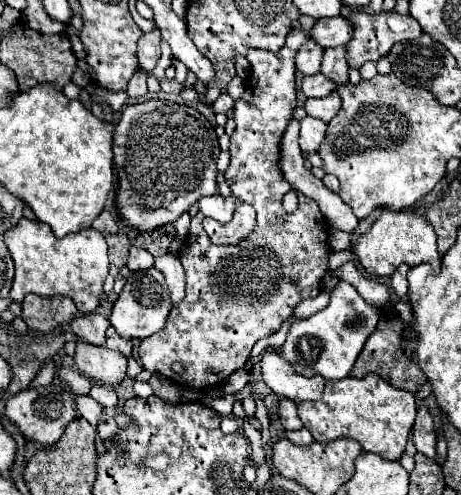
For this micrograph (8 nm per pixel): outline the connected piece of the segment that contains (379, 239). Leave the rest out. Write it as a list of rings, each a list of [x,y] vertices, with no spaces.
[[[383,207],[379,219],[371,225],[371,229],[367,233],[359,235],[355,243],[351,241],[350,233],[331,229],[329,231],[329,247],[333,251],[351,249],[359,257],[361,267],[367,273],[377,275],[377,277],[391,277],[401,263],[407,263],[409,267],[415,267],[415,265],[425,263],[425,261],[431,263],[433,271],[437,273],[439,263],[441,263],[441,255],[437,251],[437,235],[435,235],[435,229],[417,211],[393,211],[389,207]]]

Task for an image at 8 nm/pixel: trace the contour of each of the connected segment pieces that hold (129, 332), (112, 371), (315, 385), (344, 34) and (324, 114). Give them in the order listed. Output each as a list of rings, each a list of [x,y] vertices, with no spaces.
[[[153,267],[153,269],[145,269],[145,271],[135,271],[127,277],[123,291],[119,293],[119,297],[113,305],[109,321],[121,337],[125,337],[125,339],[145,339],[145,337],[149,337],[155,331],[161,331],[165,327],[169,311],[171,311],[169,287],[165,283],[163,273]]]
[[[77,341],[73,359],[79,371],[109,387],[121,383],[127,371],[127,359],[119,351],[103,345],[89,345],[87,341]]]
[[[267,351],[261,357],[261,373],[273,393],[293,401],[317,401],[321,399],[325,387],[323,377],[299,375],[295,367],[289,365],[277,351]]]
[[[337,15],[337,17],[323,17],[315,23],[311,37],[321,45],[321,47],[339,47],[347,45],[353,35],[353,25],[347,17]]]
[[[331,93],[329,97],[323,97],[323,99],[307,99],[305,101],[307,115],[317,117],[325,123],[329,123],[337,115],[339,109],[341,109],[341,99],[337,93]]]

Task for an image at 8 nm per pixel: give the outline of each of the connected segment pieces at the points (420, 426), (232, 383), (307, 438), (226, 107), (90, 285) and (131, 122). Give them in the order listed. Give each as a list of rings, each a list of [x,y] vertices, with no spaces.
[[[425,405],[419,407],[417,411],[417,419],[413,425],[413,441],[419,453],[427,455],[433,461],[439,461],[437,451],[435,451],[435,443],[437,443],[437,435],[433,429],[433,419],[429,415],[428,408]]]
[[[239,369],[237,373],[233,373],[227,381],[227,387],[240,387],[240,391],[249,383],[249,373],[245,369]]]
[[[299,429],[299,431],[287,431],[287,439],[293,441],[295,445],[311,445],[315,439],[313,435],[309,433],[309,429]]]
[[[221,93],[221,97],[213,103],[213,109],[215,109],[215,113],[227,113],[227,111],[231,111],[233,109],[231,95],[229,93]]]
[[[21,219],[13,229],[5,231],[5,245],[15,261],[15,279],[9,297],[1,299],[1,305],[11,303],[21,305],[27,293],[35,295],[67,295],[75,301],[79,313],[91,313],[99,305],[99,295],[103,293],[103,281],[109,273],[107,243],[95,229],[85,229],[67,237],[53,237],[49,225],[41,221]]]
[[[161,99],[127,105],[113,135],[115,171],[119,175],[117,209],[121,219],[139,231],[173,223],[201,195],[219,193],[217,157],[221,153],[215,127],[189,105]]]

